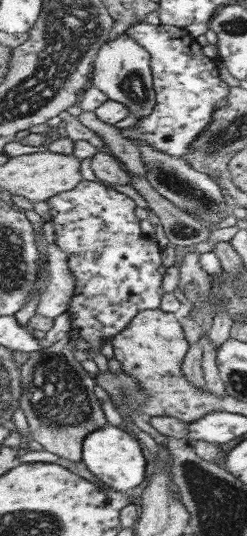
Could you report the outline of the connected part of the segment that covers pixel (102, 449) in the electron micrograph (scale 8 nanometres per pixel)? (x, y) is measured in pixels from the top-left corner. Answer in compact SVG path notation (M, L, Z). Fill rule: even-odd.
M111 425L87 436L83 446L83 463L98 480L121 492L138 492L146 479L146 457L138 439L131 432Z

